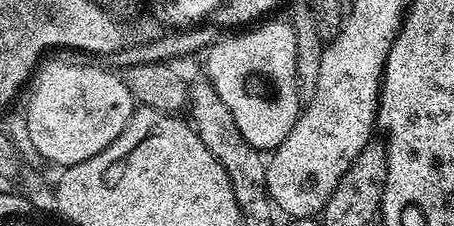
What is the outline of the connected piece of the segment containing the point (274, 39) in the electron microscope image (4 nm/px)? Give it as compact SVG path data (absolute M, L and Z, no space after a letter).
M285 19L269 20L249 30L226 34L223 40L222 37L215 39L205 53L205 79L209 80L216 94L220 94L224 106L232 110L232 118L236 118L240 134L244 134L250 145L259 150L278 148L280 142L288 138L300 111L294 27Z

